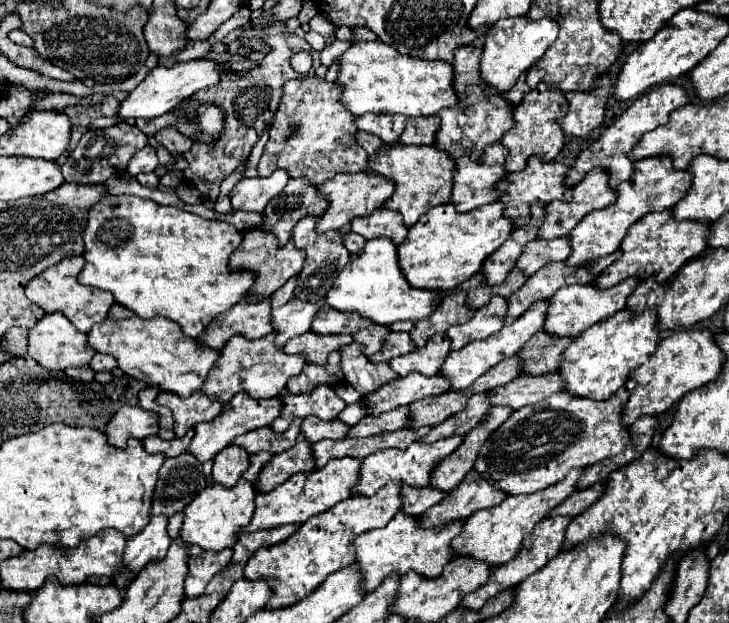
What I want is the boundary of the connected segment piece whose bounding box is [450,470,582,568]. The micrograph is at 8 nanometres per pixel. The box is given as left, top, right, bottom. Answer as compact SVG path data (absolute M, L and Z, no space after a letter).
M582 470L568 472L568 476L564 476L564 480L556 482L552 488L546 488L544 492L534 492L532 496L508 496L502 504L472 514L468 520L464 520L462 532L452 540L452 548L450 548L452 558L470 556L474 560L486 562L492 568L512 560L516 556L516 552L520 550L524 536L528 532L532 532L534 524L544 520L548 516L548 512L552 508L556 508L556 504L560 504L560 500L566 500L572 494L572 490L576 490L576 482L578 482L580 474L582 474Z

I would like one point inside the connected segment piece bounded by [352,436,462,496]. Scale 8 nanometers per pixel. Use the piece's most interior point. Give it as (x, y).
(413, 466)

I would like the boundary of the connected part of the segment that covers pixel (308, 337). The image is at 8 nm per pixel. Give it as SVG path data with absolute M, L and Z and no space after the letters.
M306 332L304 336L296 336L288 340L282 348L286 354L302 354L308 364L324 366L330 352L338 350L344 344L350 344L352 336L336 334L336 336L316 336L314 332Z

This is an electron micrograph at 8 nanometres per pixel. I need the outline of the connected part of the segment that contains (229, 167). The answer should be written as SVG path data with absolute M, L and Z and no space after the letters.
M272 22L266 28L246 30L244 38L258 38L258 40L266 42L270 48L274 48L274 46L282 48L282 44L284 46L290 44L292 50L270 50L256 68L242 70L242 72L224 72L220 76L220 84L204 88L194 96L194 100L198 100L200 104L214 104L226 112L226 122L224 122L224 128L220 132L220 138L210 142L210 144L194 142L192 148L186 152L188 168L182 174L186 176L186 180L190 184L194 182L194 186L202 192L202 196L206 200L216 200L222 180L228 178L238 168L238 164L250 156L250 150L260 140L262 132L272 122L274 112L278 110L278 104L282 98L282 86L286 84L286 80L300 76L292 70L292 66L288 62L290 56L294 52L300 52L300 50L308 50L312 54L314 66L310 68L308 76L314 76L316 68L320 66L320 54L316 50L312 50L304 38L296 36L294 32L288 32L284 22Z

